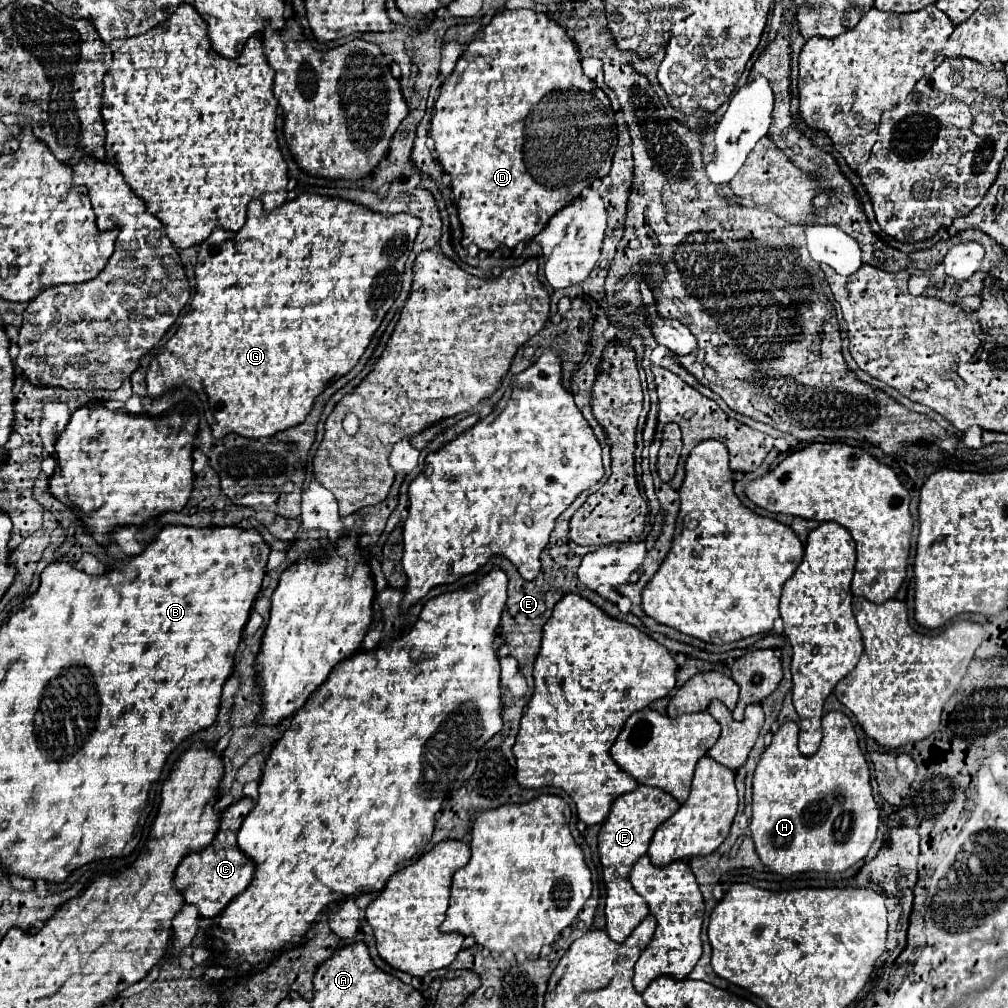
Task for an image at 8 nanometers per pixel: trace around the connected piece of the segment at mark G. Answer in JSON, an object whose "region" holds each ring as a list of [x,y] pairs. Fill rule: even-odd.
{"region":[[[302,193],[270,213],[264,213],[259,199],[252,199],[240,231],[218,227],[200,243],[196,293],[176,333],[150,363],[148,395],[154,399],[180,385],[192,387],[204,401],[204,417],[216,439],[228,433],[250,439],[272,437],[302,423],[314,397],[358,363],[374,331],[398,299],[404,263],[418,229],[420,219],[414,215],[380,215],[336,197]]]}

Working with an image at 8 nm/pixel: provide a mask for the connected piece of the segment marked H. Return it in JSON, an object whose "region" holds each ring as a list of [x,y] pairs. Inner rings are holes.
{"region":[[[830,711],[822,718],[822,741],[812,757],[804,757],[798,751],[798,725],[786,721],[776,733],[772,743],[762,753],[752,789],[752,839],[760,861],[770,867],[770,871],[790,877],[804,871],[826,871],[842,873],[856,861],[864,859],[878,829],[878,807],[872,797],[870,769],[860,753],[858,737],[850,717],[842,711]]]}

